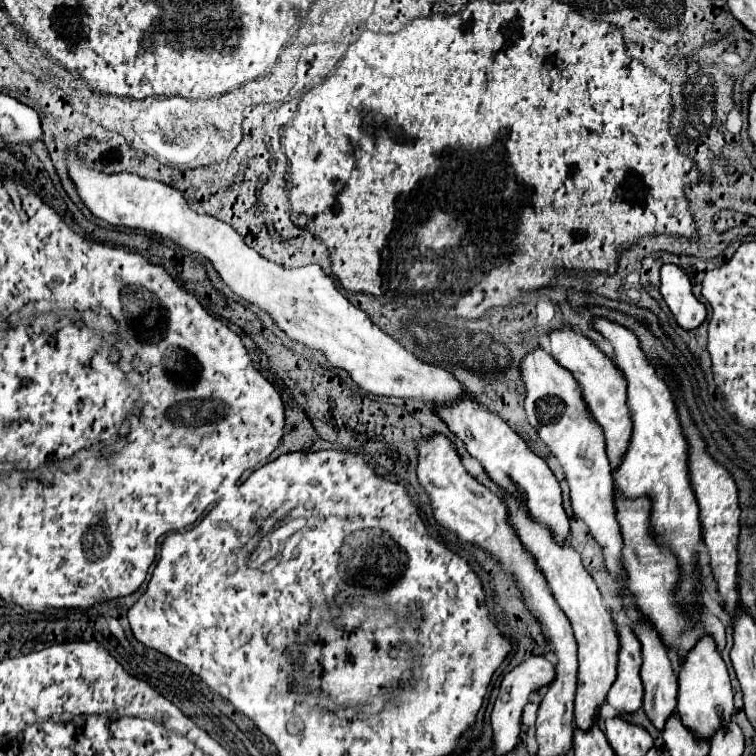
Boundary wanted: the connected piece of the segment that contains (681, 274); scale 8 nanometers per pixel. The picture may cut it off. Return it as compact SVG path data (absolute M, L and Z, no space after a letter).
M673 263L661 267L661 295L683 329L695 329L705 321L707 309L693 295L689 273L683 267Z

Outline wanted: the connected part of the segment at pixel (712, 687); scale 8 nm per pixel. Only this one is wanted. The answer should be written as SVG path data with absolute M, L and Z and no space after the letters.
M709 635L701 637L693 651L687 651L679 661L679 695L677 695L677 711L683 719L683 723L695 731L695 735L701 735L709 739L721 725L733 715L733 691L729 685L729 673L725 667L725 661L721 657L721 651L717 649L715 639Z

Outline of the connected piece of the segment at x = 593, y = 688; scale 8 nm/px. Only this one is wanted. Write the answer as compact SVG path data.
M503 493L503 499L509 505L511 525L519 533L519 539L525 545L525 549L535 557L539 569L545 573L555 601L559 603L559 607L563 609L563 613L567 615L567 619L575 631L575 639L577 639L577 647L579 647L579 651L577 651L579 681L577 681L577 697L575 697L575 725L579 729L589 729L593 719L599 717L605 695L607 695L611 683L615 681L615 673L617 673L619 639L617 639L615 625L611 623L611 611L603 603L595 581L585 571L579 553L569 543L559 545L547 527L531 521L527 515L527 509L523 507L523 503L519 503L519 499L515 499L507 493Z

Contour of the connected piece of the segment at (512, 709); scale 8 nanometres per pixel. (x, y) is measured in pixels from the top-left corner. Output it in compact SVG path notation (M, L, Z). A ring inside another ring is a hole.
M543 655L525 659L523 663L519 663L513 671L509 671L503 677L501 687L499 687L499 697L497 697L493 713L491 713L493 745L495 745L497 753L509 753L517 745L517 741L519 741L519 729L521 729L521 713L523 713L525 703L529 701L529 693L533 689L541 689L541 687L549 685L553 681L553 677L555 677L553 665Z

